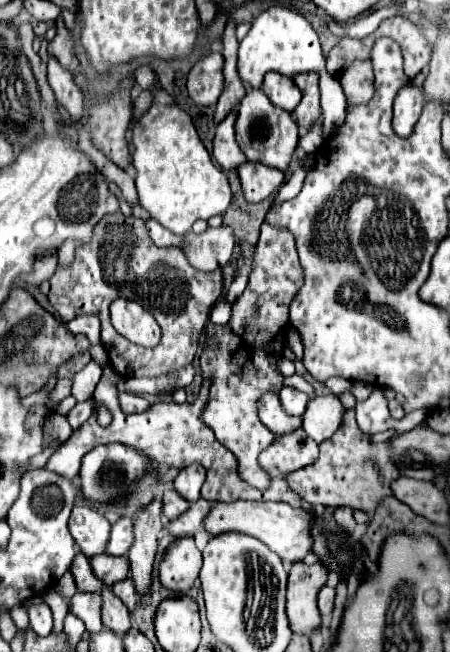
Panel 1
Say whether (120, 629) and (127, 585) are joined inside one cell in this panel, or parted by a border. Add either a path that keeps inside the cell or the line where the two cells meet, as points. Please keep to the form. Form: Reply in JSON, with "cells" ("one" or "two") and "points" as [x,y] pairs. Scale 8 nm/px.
{"cells":"two","points":[[110,586],[112,592],[116,594],[116,596],[118,596],[118,598],[120,598],[120,600],[128,607],[128,610],[131,611]]}

